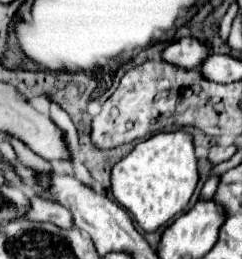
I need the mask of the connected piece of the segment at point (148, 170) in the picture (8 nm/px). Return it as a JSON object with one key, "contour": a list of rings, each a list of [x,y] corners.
{"contour":[[[175,131],[175,133],[159,133],[153,135],[147,141],[141,141],[135,145],[135,149],[123,157],[115,167],[111,169],[111,191],[117,203],[131,213],[131,217],[137,221],[137,225],[143,231],[157,231],[161,225],[171,221],[173,217],[181,215],[187,207],[193,191],[197,185],[197,161],[193,155],[193,139],[189,133]]]}

